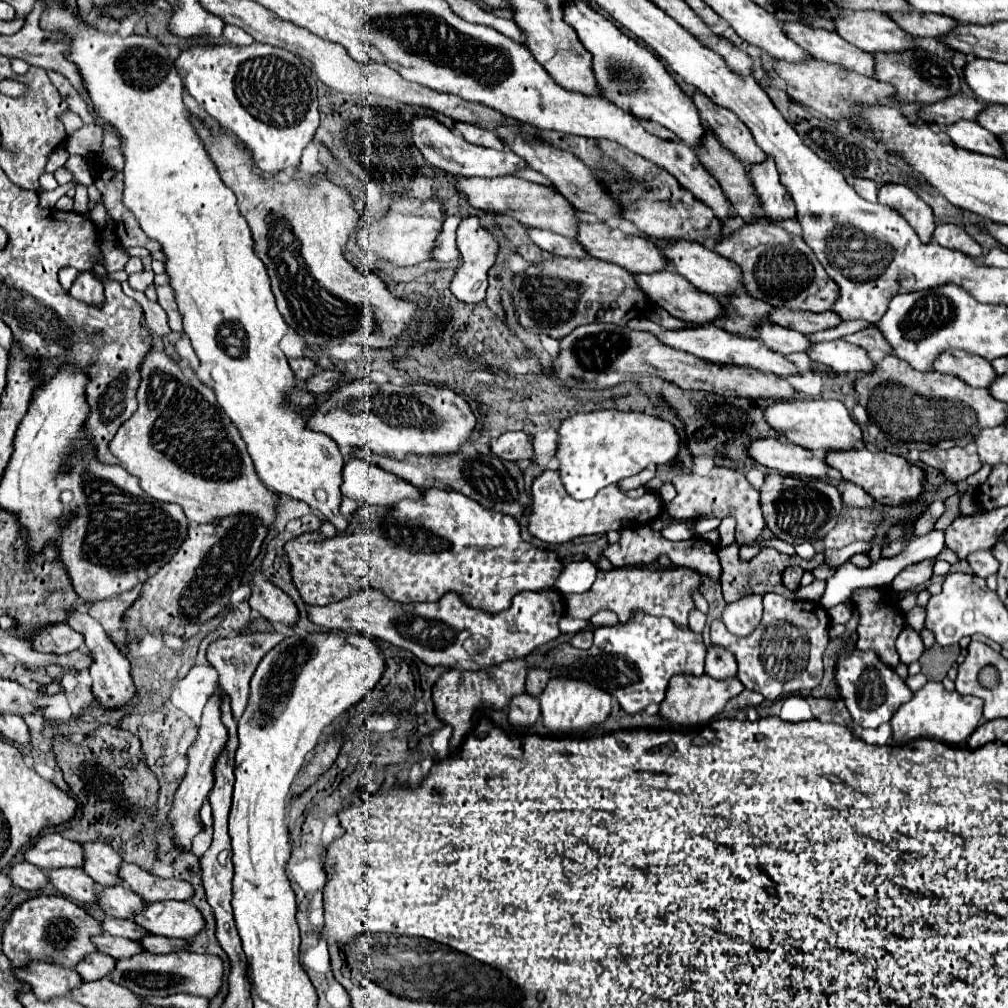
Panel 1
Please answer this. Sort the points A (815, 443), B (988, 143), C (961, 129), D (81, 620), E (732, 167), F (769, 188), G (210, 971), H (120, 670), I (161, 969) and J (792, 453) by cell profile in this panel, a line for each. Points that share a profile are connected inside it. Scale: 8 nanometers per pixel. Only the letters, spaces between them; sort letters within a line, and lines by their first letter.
A
B C
D H
E
F
G I
J

